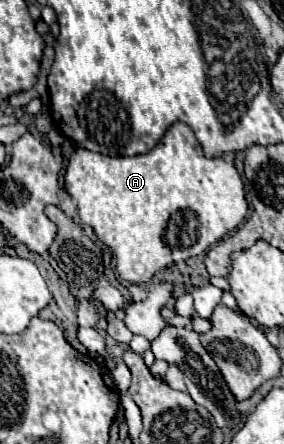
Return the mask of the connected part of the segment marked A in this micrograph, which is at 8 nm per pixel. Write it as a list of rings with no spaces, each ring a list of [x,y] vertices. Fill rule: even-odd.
[[[175,123],[167,129],[163,139],[145,155],[135,157],[107,157],[101,153],[91,153],[87,149],[79,149],[71,155],[69,167],[63,177],[63,185],[69,195],[75,199],[79,209],[81,225],[91,229],[99,241],[111,249],[115,267],[121,279],[129,283],[149,283],[153,275],[167,265],[175,263],[173,249],[165,241],[165,229],[169,217],[177,211],[189,209],[199,217],[199,229],[195,233],[195,255],[205,251],[213,241],[219,241],[223,235],[233,231],[247,213],[247,201],[243,191],[243,181],[235,169],[235,165],[227,163],[225,159],[205,159],[199,141],[195,139],[193,131],[183,125]]]

